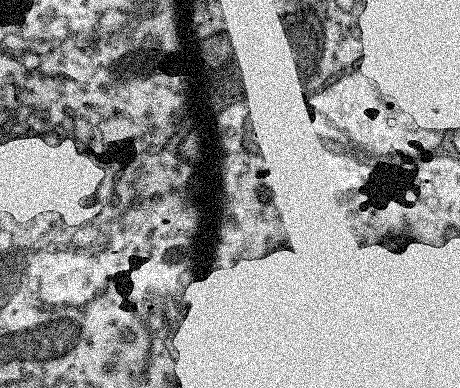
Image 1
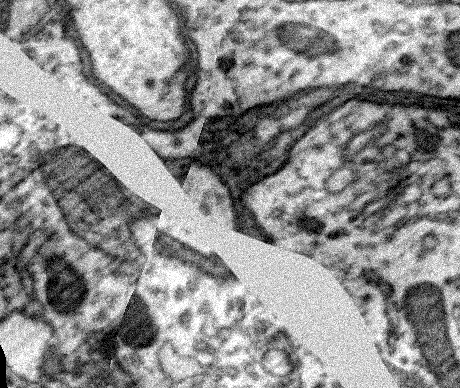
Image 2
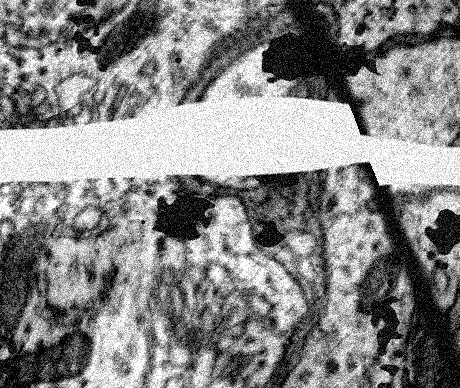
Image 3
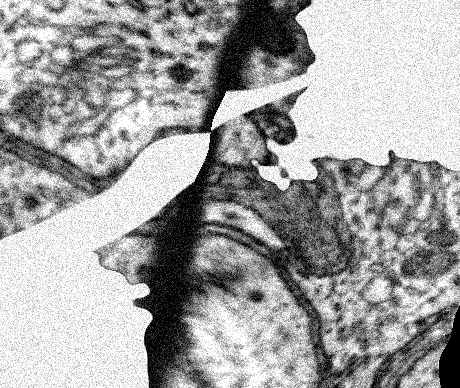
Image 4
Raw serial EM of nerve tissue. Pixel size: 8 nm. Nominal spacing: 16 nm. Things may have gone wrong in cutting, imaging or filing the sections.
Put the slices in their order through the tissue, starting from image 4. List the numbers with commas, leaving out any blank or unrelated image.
4, 2, 3, 1

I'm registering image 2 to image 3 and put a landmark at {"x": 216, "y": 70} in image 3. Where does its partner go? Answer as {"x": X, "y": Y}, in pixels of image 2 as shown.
{"x": 185, "y": 249}

